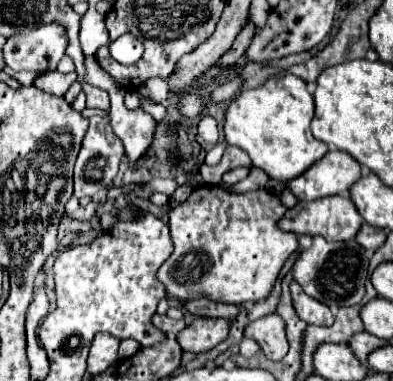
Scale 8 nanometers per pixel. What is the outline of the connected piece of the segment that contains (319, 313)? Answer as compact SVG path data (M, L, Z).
M296 281L290 283L290 291L292 291L294 309L296 309L298 317L302 317L302 321L306 321L310 325L332 325L334 317L332 317L330 309L324 307L320 301L308 297Z

